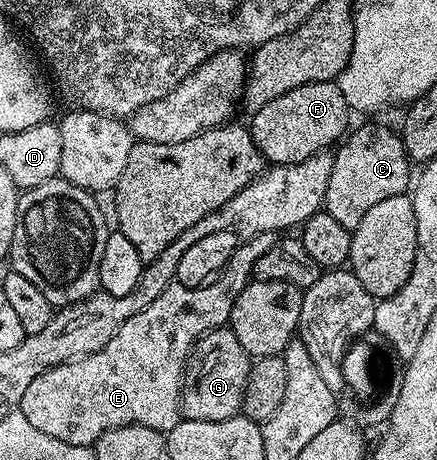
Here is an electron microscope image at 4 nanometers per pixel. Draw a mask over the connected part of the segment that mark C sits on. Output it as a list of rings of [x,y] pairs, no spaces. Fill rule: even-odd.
[[[373,121],[366,123],[369,124],[358,131],[350,130],[336,148],[331,165],[331,181],[327,181],[323,204],[324,211],[331,213],[331,217],[335,217],[339,225],[350,229],[357,227],[366,213],[373,206],[379,205],[379,201],[404,195],[411,187],[411,164],[401,135],[389,127],[376,127]]]

